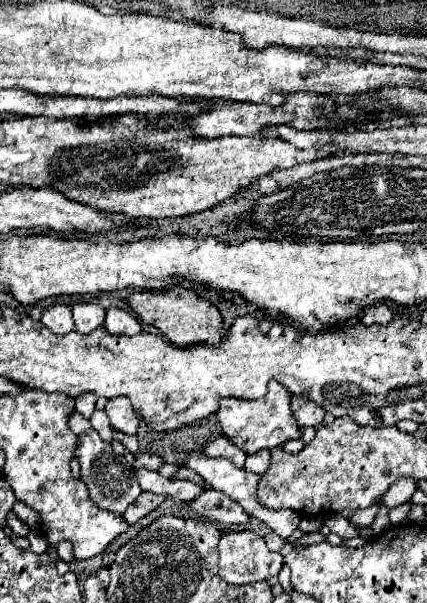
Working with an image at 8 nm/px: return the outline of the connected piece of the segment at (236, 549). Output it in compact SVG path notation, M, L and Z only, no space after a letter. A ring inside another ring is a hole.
M227 530L219 542L219 574L223 580L235 586L251 584L257 580L269 580L277 576L283 568L283 556L279 552L271 552L263 538L251 530Z

